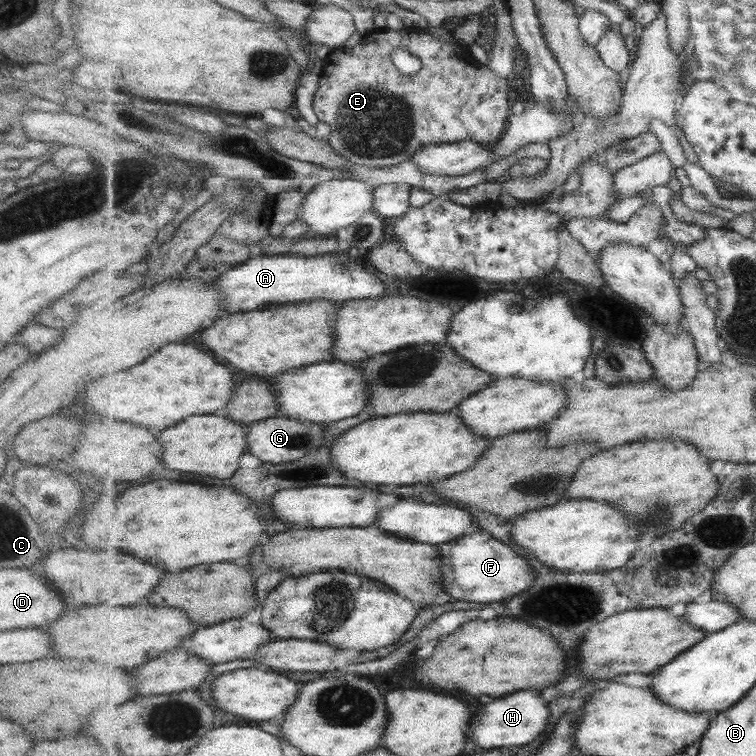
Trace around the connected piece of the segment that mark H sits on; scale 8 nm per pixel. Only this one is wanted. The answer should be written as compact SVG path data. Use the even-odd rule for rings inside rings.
M526 689L517 691L515 694L495 699L486 704L473 715L467 746L463 748L464 755L470 755L477 750L491 750L507 748L512 749L519 746L527 746L533 740L537 740L543 732L547 732L550 717L549 703L545 702L537 692Z

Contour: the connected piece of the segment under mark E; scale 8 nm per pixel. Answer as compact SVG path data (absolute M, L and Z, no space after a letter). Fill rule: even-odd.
M401 27L397 30L387 29L385 31L371 30L364 34L361 37L361 41L357 43L354 47L350 48L339 48L332 50L329 53L329 56L325 58L325 67L322 72L321 82L319 90L315 95L314 100L314 111L316 115L323 120L326 124L331 126L331 133L327 138L330 145L339 153L342 154L346 160L349 160L352 164L361 164L361 166L367 168L383 168L391 167L402 162L409 161L410 158L419 150L419 148L425 148L431 144L443 144L450 142L461 142L461 141L473 141L477 143L486 144L488 142L497 142L503 136L503 130L505 128L505 122L508 121L511 113L512 102L509 101L509 82L506 78L503 78L497 71L494 71L491 67L487 65L482 65L473 56L469 51L469 46L463 46L461 43L457 43L454 40L454 43L441 42L431 36L427 31L421 30L421 36L417 34L417 30L411 27ZM397 48L406 48L413 55L416 55L423 68L421 72L417 74L411 74L411 76L405 76L397 70L397 66L393 64L391 60L391 54L397 50Z

